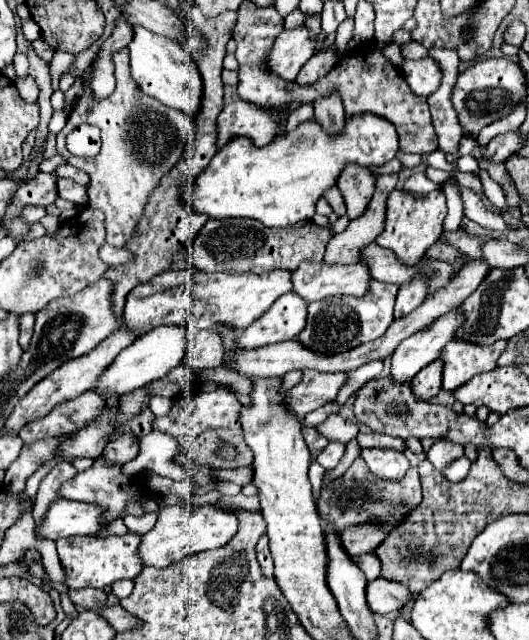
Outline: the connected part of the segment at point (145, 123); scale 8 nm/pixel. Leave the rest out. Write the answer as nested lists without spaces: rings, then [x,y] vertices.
[[[127,48],[115,54],[115,78],[117,88],[109,98],[105,98],[103,102],[95,102],[83,96],[83,102],[77,104],[65,126],[67,134],[79,124],[99,126],[103,144],[99,154],[93,158],[73,156],[65,146],[67,136],[63,136],[63,132],[57,134],[57,152],[63,154],[69,164],[85,170],[91,176],[91,184],[87,188],[89,206],[105,214],[107,242],[121,248],[123,242],[135,232],[137,220],[143,214],[149,194],[159,184],[163,174],[167,174],[167,170],[171,170],[171,166],[175,166],[175,162],[181,158],[189,136],[189,118],[183,112],[171,110],[139,90],[129,74]]]

